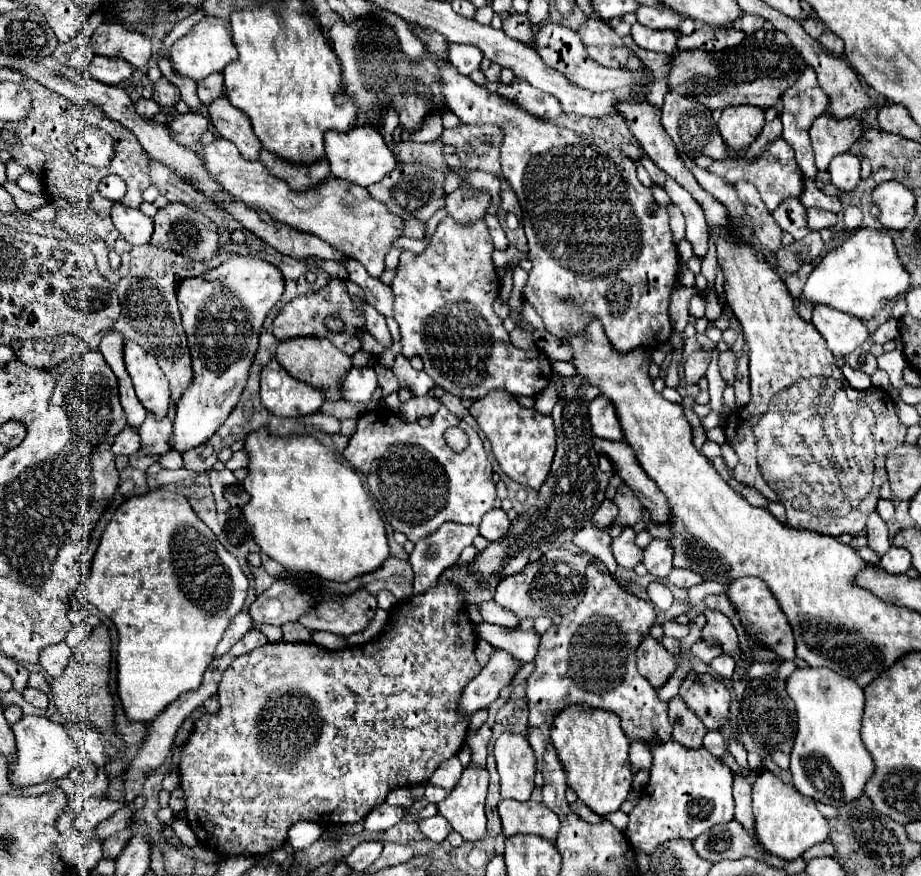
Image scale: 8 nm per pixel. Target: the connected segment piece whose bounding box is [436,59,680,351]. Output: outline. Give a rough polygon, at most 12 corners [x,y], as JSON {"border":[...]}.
{"border":[[436,69],[462,123],[504,133],[558,339],[664,345],[680,259],[634,161]]}

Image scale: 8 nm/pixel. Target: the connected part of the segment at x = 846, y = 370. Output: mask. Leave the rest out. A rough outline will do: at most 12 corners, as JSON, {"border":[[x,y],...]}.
{"border":[[842,365],[848,385],[866,391],[872,387],[870,377],[862,371]]}

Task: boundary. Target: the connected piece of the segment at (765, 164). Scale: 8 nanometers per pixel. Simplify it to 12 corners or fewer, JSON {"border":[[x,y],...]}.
{"border":[[774,141],[754,161],[712,161],[731,184],[746,180],[774,211],[798,197],[802,173],[792,147]]}

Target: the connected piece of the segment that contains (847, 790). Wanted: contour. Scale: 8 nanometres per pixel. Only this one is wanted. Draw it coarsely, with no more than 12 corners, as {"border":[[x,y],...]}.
{"border":[[798,667],[790,771],[828,805],[860,797],[874,761],[860,739],[864,691]]}

